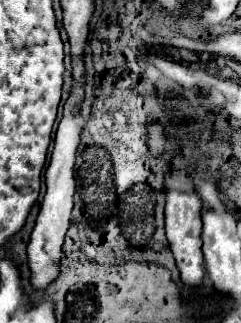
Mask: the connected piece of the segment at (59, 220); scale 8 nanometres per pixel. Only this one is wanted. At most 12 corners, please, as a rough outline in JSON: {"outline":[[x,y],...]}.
{"outline":[[70,106],[56,130],[46,196],[28,242],[30,286],[60,272],[70,226],[80,126]]}

